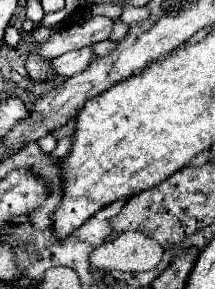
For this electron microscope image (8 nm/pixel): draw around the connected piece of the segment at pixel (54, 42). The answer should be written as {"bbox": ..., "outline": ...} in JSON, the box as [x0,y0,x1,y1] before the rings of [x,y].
{"bbox":[40,16,112,58],"outline":[[[94,16],[82,24],[72,24],[68,30],[62,30],[60,34],[52,34],[48,42],[44,42],[44,48],[40,50],[46,58],[56,58],[68,50],[84,48],[102,40],[108,40],[112,34],[112,18],[108,16]]]}

